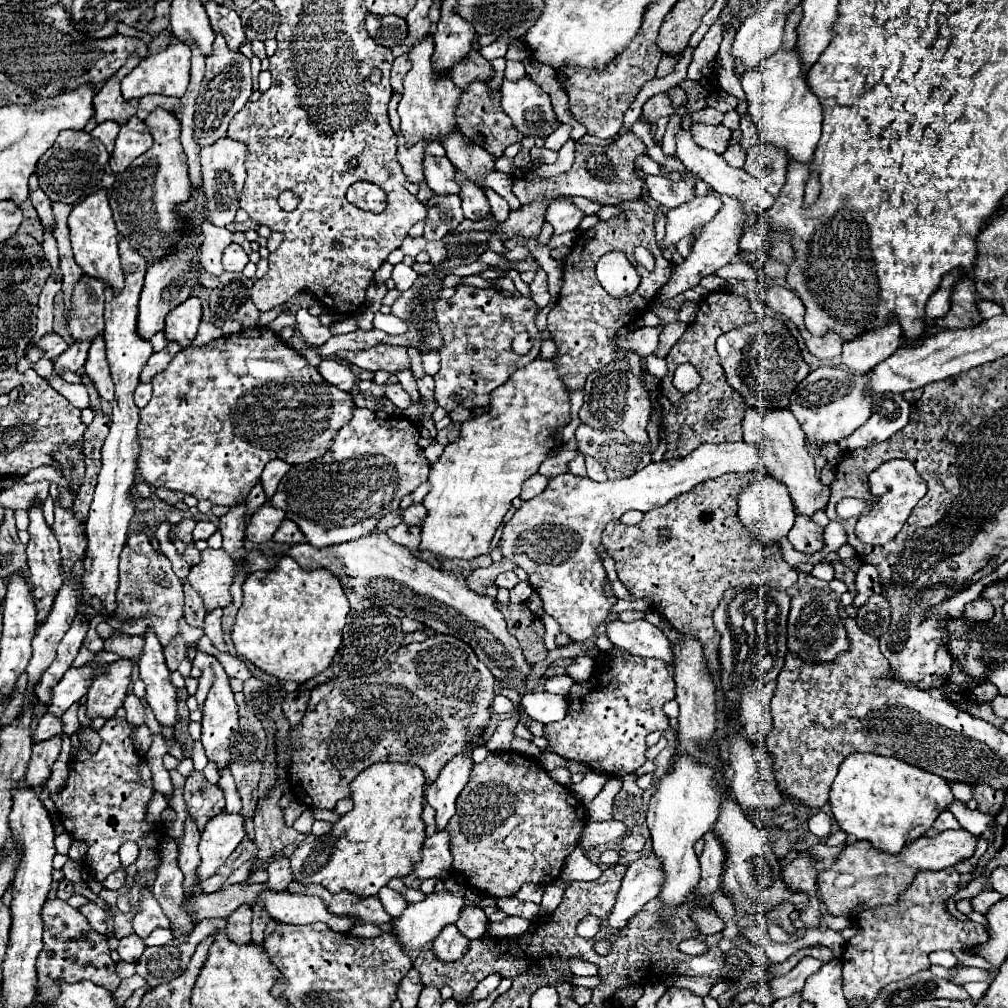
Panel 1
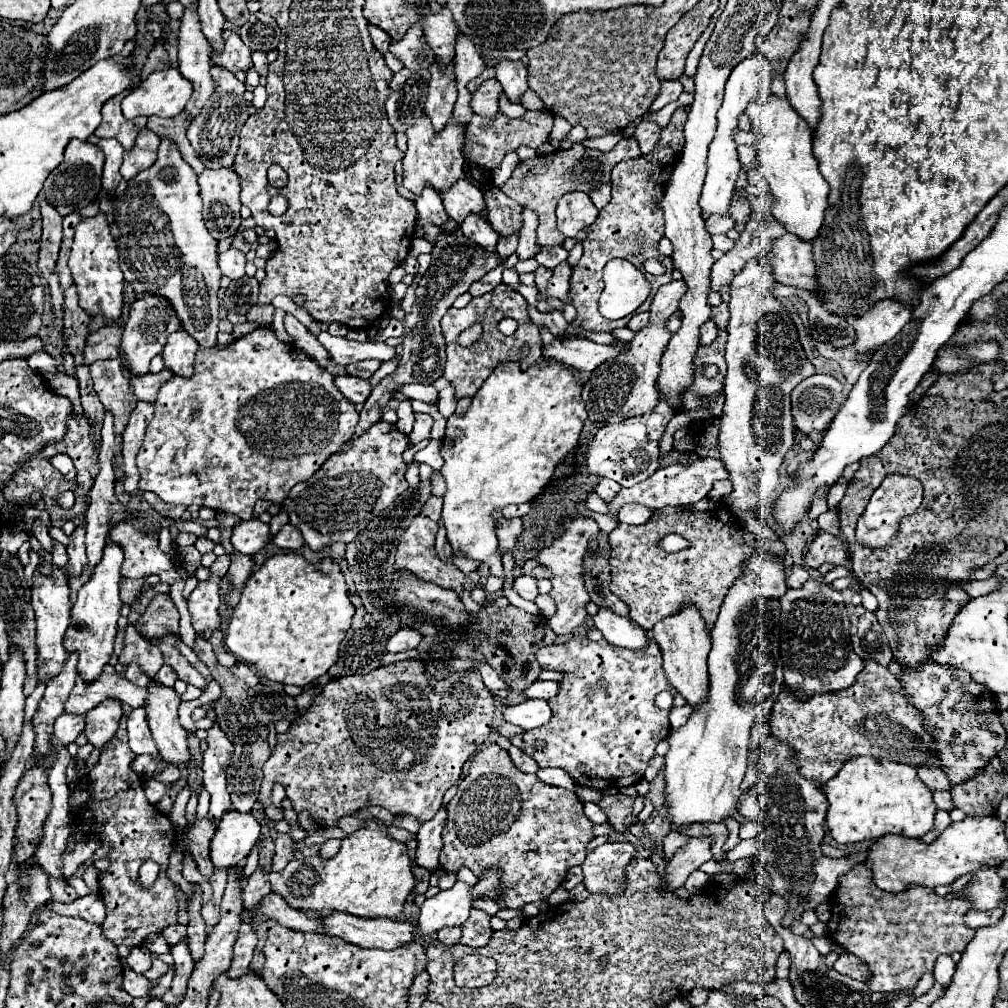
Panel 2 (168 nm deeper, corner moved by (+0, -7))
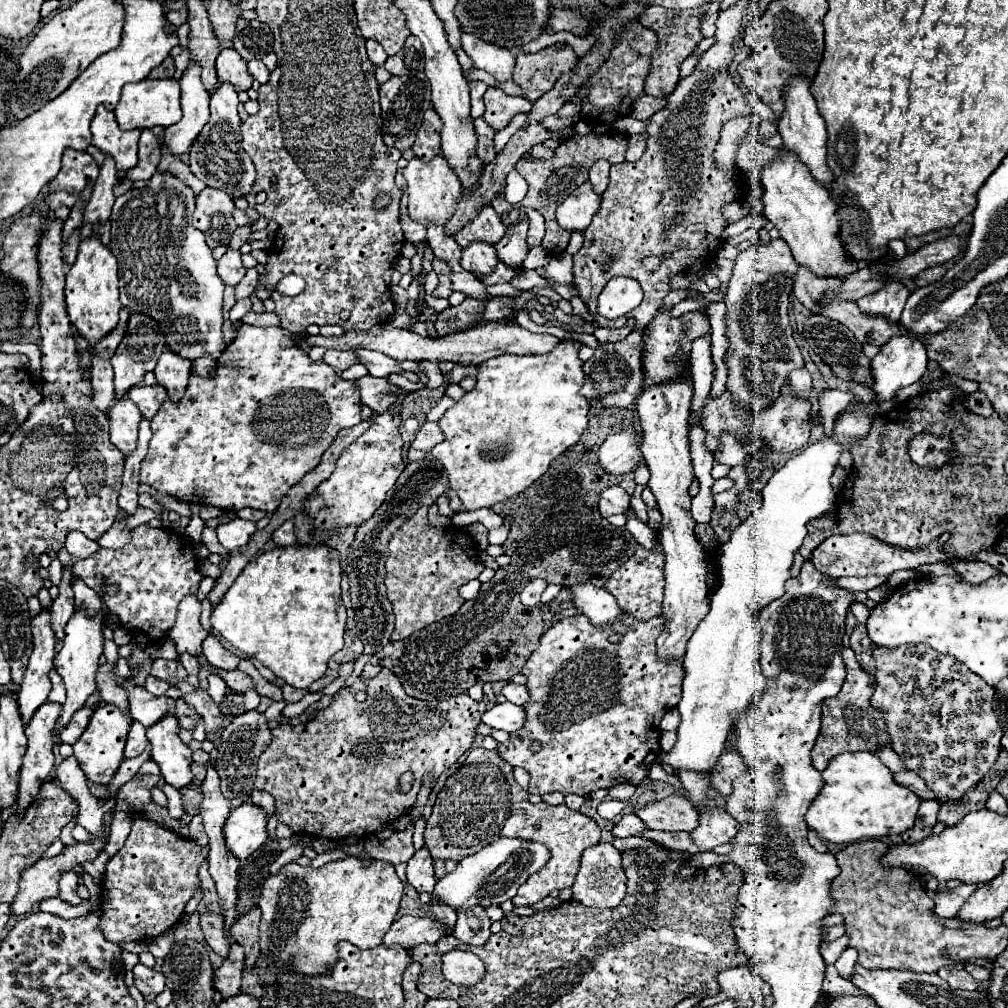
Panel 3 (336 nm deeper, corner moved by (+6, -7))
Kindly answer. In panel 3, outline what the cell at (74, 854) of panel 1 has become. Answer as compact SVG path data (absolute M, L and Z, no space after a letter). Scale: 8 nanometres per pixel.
M115 811L109 838L104 849L106 853L114 856L114 854L122 848L126 838L131 832L132 823L132 817L129 814L123 811Z

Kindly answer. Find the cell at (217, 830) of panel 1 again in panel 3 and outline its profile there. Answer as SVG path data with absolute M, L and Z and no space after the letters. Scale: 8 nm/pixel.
M252 802L232 808L224 824L224 842L238 860L246 860L266 840L266 814Z

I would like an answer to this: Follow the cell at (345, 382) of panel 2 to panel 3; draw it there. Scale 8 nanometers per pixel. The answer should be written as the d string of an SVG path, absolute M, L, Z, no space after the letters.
M366 374L366 376L356 380L356 386L360 390L362 404L370 406L378 414L386 412L388 406L396 400L396 396L394 396L396 386L388 384L384 378L374 378L374 376Z

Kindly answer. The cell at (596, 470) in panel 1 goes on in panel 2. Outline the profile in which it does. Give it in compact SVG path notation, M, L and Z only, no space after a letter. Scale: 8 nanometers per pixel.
M600 480L600 484L596 486L596 494L608 504L608 502L612 502L612 498L618 494L622 490L622 486L618 484L618 482L614 482L614 480Z

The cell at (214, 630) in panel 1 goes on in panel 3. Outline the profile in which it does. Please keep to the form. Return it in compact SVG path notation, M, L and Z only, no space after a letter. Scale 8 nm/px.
M212 634L204 640L204 656L208 658L208 662L212 666L224 668L224 670L234 670L238 666L238 662L240 662L240 658L234 652L226 650L220 644L220 640L216 636L212 636Z

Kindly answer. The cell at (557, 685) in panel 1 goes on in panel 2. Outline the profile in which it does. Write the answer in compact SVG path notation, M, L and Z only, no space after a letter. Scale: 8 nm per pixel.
M536 680L532 686L524 690L524 698L542 698L548 700L558 692L558 682L540 682Z

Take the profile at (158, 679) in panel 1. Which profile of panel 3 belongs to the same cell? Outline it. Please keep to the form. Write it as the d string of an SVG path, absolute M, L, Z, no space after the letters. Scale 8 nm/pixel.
M172 714L160 718L148 728L152 744L152 760L158 764L164 780L174 788L184 788L192 782L192 750L178 736L178 720Z

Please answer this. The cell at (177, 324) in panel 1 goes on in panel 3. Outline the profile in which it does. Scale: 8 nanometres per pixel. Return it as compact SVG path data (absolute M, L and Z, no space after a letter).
M164 348L162 356L158 358L156 364L156 380L168 390L168 396L178 402L184 396L188 376L190 376L190 364L186 358L180 358L178 354L172 354L172 350Z

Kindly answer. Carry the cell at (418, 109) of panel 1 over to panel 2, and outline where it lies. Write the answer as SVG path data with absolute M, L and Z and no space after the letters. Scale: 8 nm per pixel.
M422 116L416 120L414 126L410 126L410 130L406 130L406 136L408 136L408 150L406 150L404 160L402 160L402 164L404 164L402 166L404 168L402 186L406 190L410 190L416 196L420 196L426 186L432 186L434 190L444 192L450 186L454 186L460 178L464 178L466 160L464 160L462 150L460 150L462 142L464 142L462 126L458 126L450 120L442 134L434 134L430 120L426 116Z

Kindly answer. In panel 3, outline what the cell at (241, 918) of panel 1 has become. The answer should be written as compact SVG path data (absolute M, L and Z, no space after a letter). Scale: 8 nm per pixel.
M232 942L230 954L216 972L216 988L224 998L240 992L240 978L244 970L244 950L238 942Z

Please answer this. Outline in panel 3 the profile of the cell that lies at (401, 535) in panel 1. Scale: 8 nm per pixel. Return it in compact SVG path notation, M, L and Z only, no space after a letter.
M422 506L394 532L388 548L390 556L386 560L384 584L396 616L392 640L404 640L428 624L456 614L464 604L464 600L458 596L458 588L468 580L478 578L478 574L484 570L484 566L478 562L472 538L458 528L440 532L430 526L426 506Z

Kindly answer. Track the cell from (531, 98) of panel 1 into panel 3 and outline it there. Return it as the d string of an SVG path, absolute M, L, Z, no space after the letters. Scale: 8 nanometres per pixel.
M462 32L462 48L472 58L474 66L492 74L498 82L512 80L512 70L516 64L516 56L500 46L482 42L474 34Z

